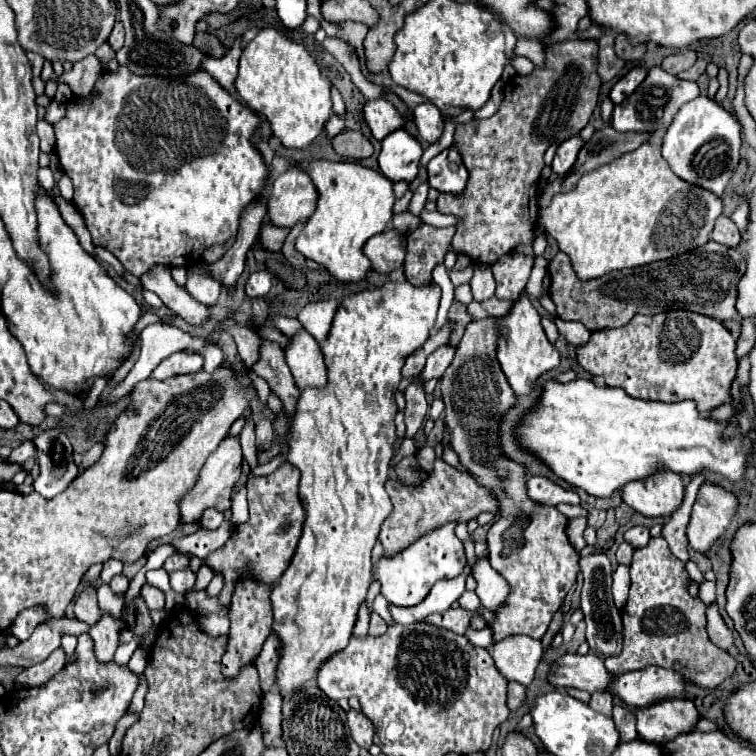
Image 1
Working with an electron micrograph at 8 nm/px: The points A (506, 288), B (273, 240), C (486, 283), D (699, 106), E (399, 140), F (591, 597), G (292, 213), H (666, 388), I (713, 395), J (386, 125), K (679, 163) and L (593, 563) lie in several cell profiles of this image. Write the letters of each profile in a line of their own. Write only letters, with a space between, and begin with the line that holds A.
A
B
C
D K
E
F L
G
H I
J

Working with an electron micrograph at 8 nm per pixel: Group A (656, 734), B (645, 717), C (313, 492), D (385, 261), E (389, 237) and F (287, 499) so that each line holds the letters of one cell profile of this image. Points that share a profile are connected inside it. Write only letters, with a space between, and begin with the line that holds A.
A B
C
D E
F

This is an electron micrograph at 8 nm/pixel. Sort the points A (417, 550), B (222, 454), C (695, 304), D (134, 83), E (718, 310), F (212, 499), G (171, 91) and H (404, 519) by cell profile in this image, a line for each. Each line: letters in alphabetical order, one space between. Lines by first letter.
A
B F
C E
D G
H

